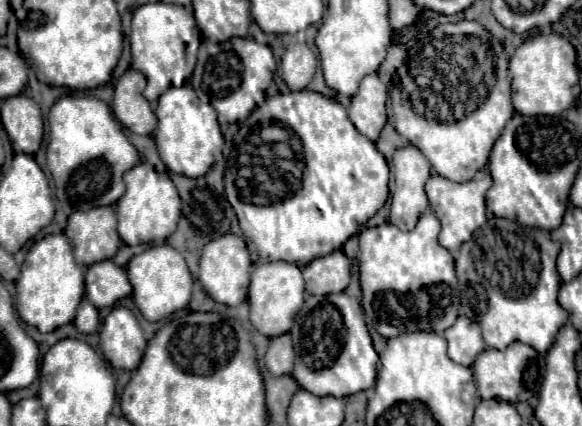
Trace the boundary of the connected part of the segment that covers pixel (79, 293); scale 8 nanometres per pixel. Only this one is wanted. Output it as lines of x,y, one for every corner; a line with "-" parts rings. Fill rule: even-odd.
64,234
44,236
40,242
36,242
30,248
22,264
22,274
16,280
16,290
18,290
16,310
20,318
26,324
36,326
40,332
52,332
72,322
76,308
84,296
85,271
86,267
76,261
74,250
70,242
64,238

